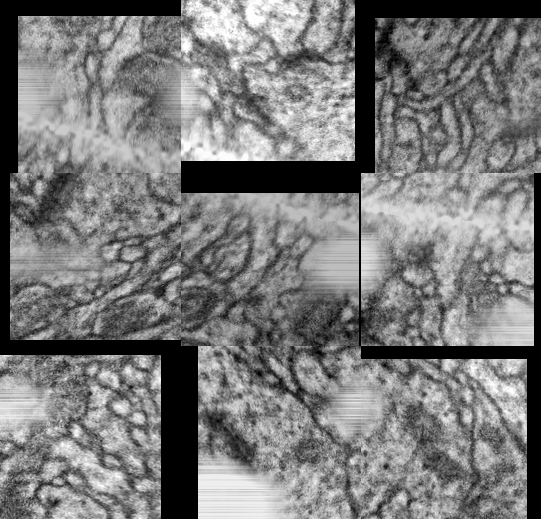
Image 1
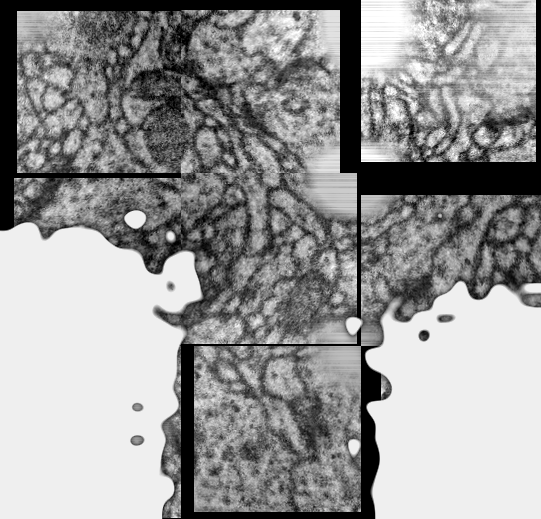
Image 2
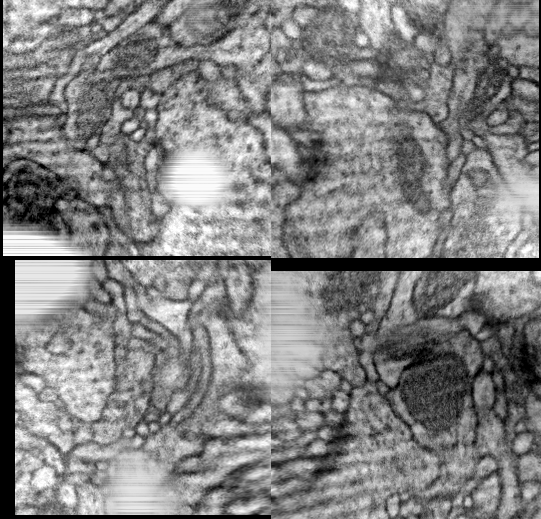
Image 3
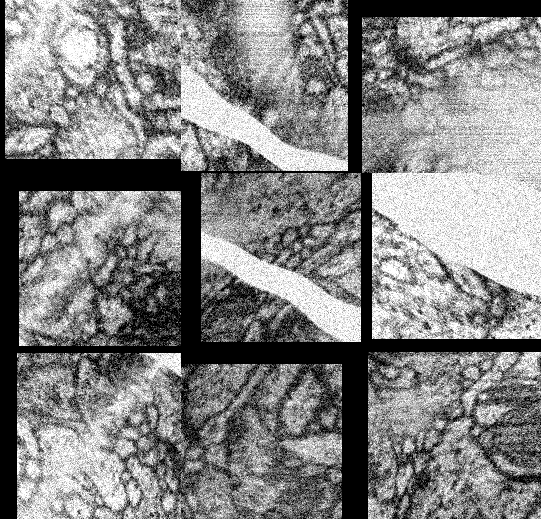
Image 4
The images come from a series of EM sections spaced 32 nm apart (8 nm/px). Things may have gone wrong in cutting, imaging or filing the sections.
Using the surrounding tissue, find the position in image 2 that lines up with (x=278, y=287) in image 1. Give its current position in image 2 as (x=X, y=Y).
(x=273, y=276)

